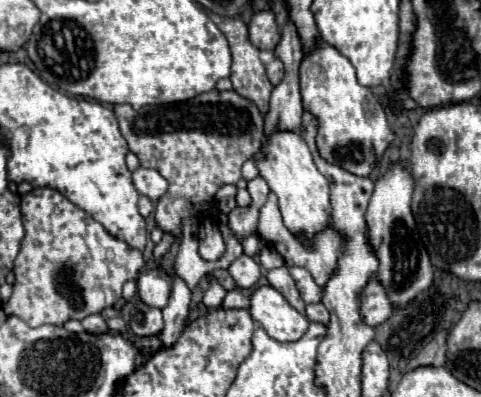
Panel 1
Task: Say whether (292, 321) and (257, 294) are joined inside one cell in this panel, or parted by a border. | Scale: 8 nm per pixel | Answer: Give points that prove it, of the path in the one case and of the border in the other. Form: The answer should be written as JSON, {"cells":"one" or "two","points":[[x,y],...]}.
{"cells":"one","points":[[276,313]]}

